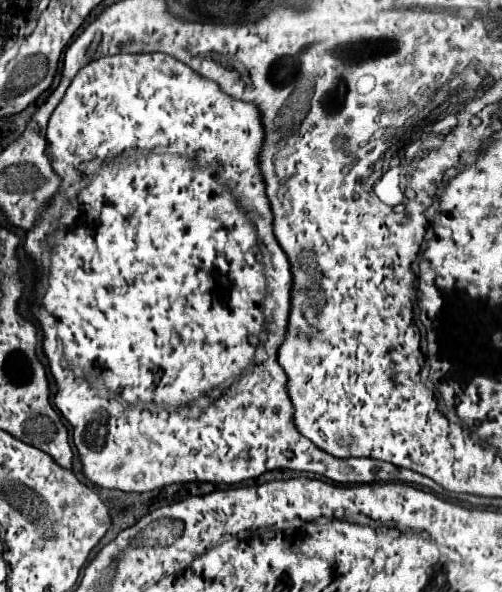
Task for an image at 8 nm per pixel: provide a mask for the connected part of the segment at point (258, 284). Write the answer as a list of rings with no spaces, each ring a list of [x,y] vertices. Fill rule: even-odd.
[[[115,54],[115,56],[101,56],[101,58],[89,62],[85,68],[81,68],[77,72],[77,76],[73,78],[71,86],[67,88],[61,104],[51,114],[47,132],[49,132],[49,156],[53,158],[52,166],[61,176],[61,184],[65,184],[65,186],[73,186],[75,180],[81,180],[83,178],[81,170],[91,160],[99,160],[99,162],[121,160],[121,162],[99,166],[97,178],[93,178],[91,184],[87,184],[83,190],[79,190],[77,198],[73,198],[73,200],[69,198],[71,206],[63,214],[59,214],[59,212],[67,202],[67,190],[61,190],[57,197],[53,197],[53,204],[47,208],[39,226],[35,226],[33,230],[26,232],[24,243],[26,253],[32,258],[33,256],[45,256],[44,246],[38,244],[45,241],[47,236],[55,229],[57,216],[61,216],[61,224],[59,224],[61,234],[57,236],[55,250],[51,252],[49,288],[43,296],[43,304],[45,304],[47,312],[51,312],[51,316],[57,320],[57,338],[63,344],[61,356],[65,356],[65,364],[49,364],[49,366],[53,368],[51,374],[57,376],[55,406],[61,410],[61,414],[73,426],[73,438],[75,438],[75,446],[79,450],[81,462],[83,462],[83,474],[91,482],[95,482],[103,488],[119,488],[123,492],[149,492],[149,490],[157,490],[157,488],[163,488],[163,486],[173,484],[173,482],[237,484],[237,482],[243,482],[247,478],[257,478],[267,470],[289,468],[289,470],[297,470],[297,472],[313,472],[313,474],[325,476],[325,478],[329,478],[333,482],[341,482],[341,484],[405,482],[405,484],[429,488],[429,490],[443,494],[447,498],[457,498],[455,492],[441,488],[437,482],[433,482],[433,480],[429,480],[429,478],[425,478],[425,476],[421,476],[413,470],[397,468],[389,462],[381,462],[381,460],[373,460],[373,458],[339,460],[339,458],[329,456],[327,452],[319,450],[311,440],[297,434],[297,430],[291,422],[293,408],[291,408],[291,400],[289,400],[287,390],[285,390],[285,372],[277,364],[277,348],[279,348],[279,344],[283,342],[283,336],[285,336],[287,312],[289,312],[291,305],[292,274],[288,258],[273,233],[273,213],[265,194],[265,184],[263,184],[259,168],[257,168],[257,154],[259,154],[259,148],[261,148],[261,142],[263,142],[263,128],[261,128],[259,110],[255,108],[255,104],[241,102],[241,100],[235,100],[235,98],[223,94],[217,84],[197,76],[189,66],[185,66],[183,62],[179,62],[175,58],[169,58],[167,54]],[[79,130],[95,130],[95,136],[79,136]],[[127,150],[137,150],[141,154],[135,154],[131,158],[123,158]],[[213,168],[219,168],[221,182],[231,182],[231,190],[225,188],[221,182],[217,182],[217,172]],[[265,292],[269,292],[269,296],[275,302],[273,310],[271,310],[271,318],[267,322],[263,318],[263,308],[261,308],[261,300],[265,298]],[[263,328],[267,332],[267,340],[265,340],[267,360],[263,364],[255,364],[253,354],[255,354],[257,334]],[[231,376],[235,376],[233,384],[223,388],[221,396],[211,406],[195,404],[195,400],[201,394],[205,394],[213,388],[219,388]],[[93,382],[105,384],[109,394],[99,396],[99,390],[95,388]]]

